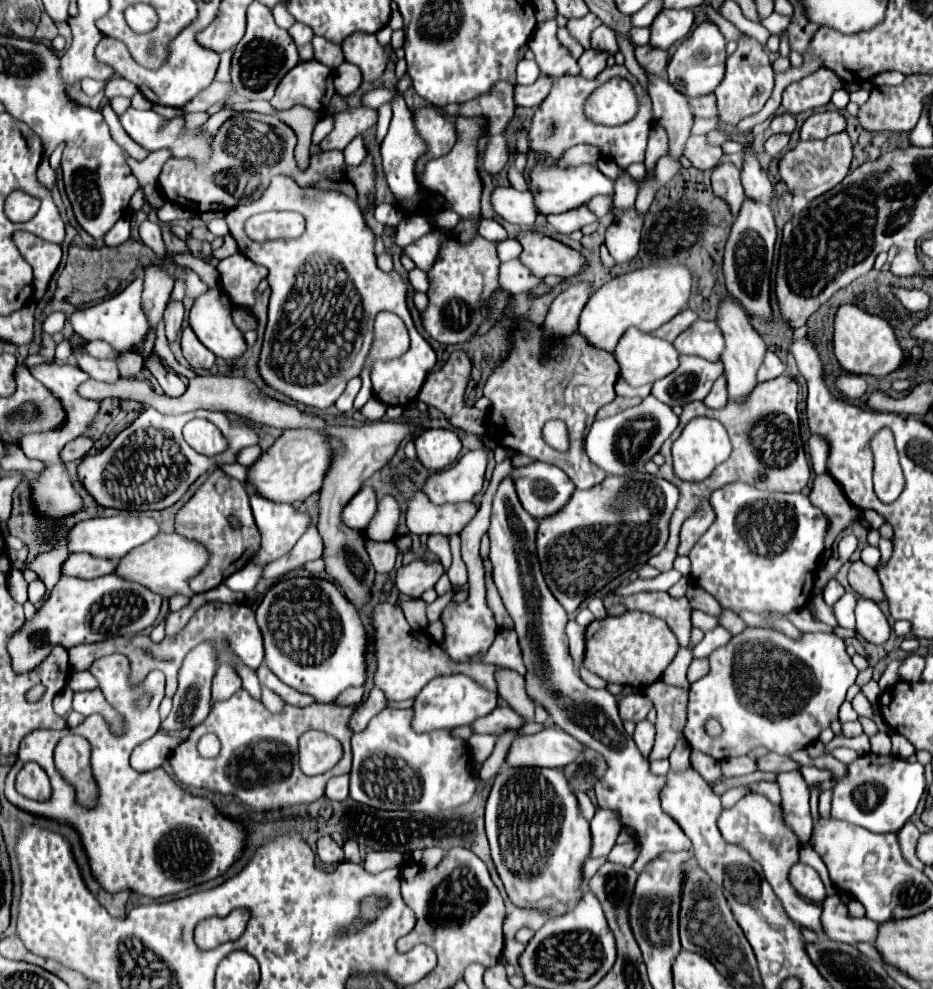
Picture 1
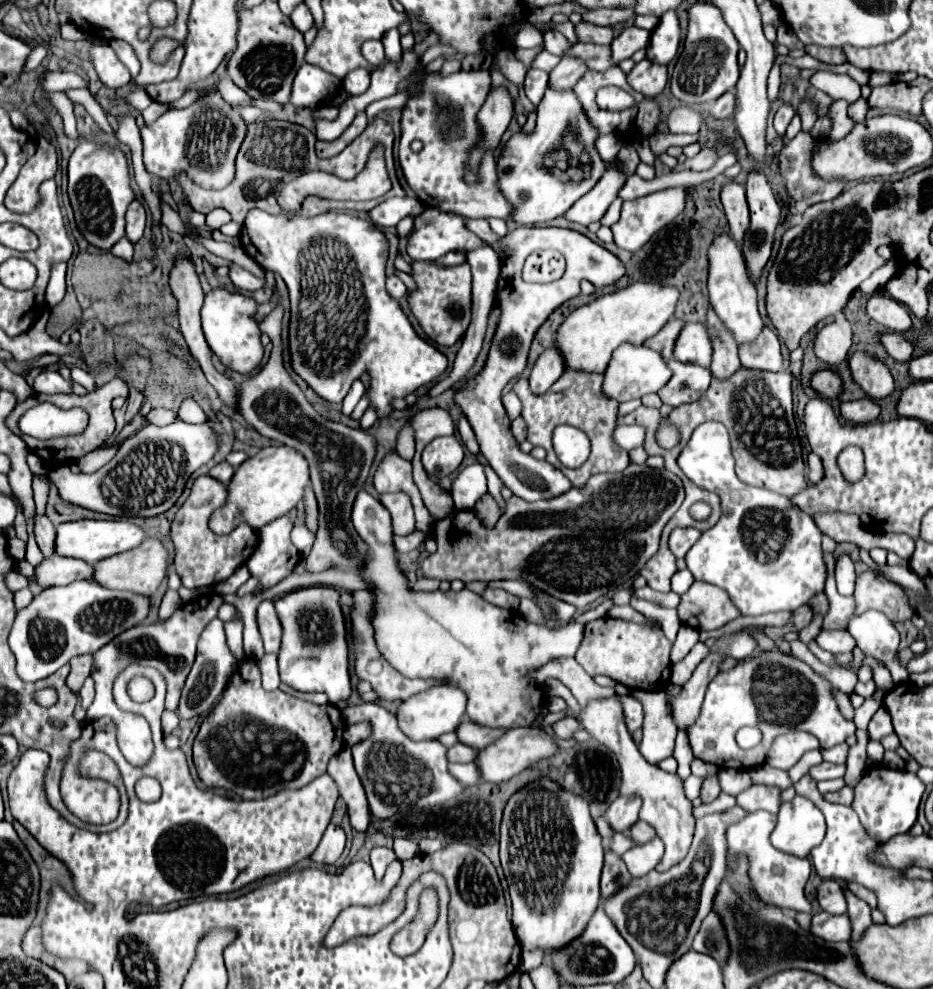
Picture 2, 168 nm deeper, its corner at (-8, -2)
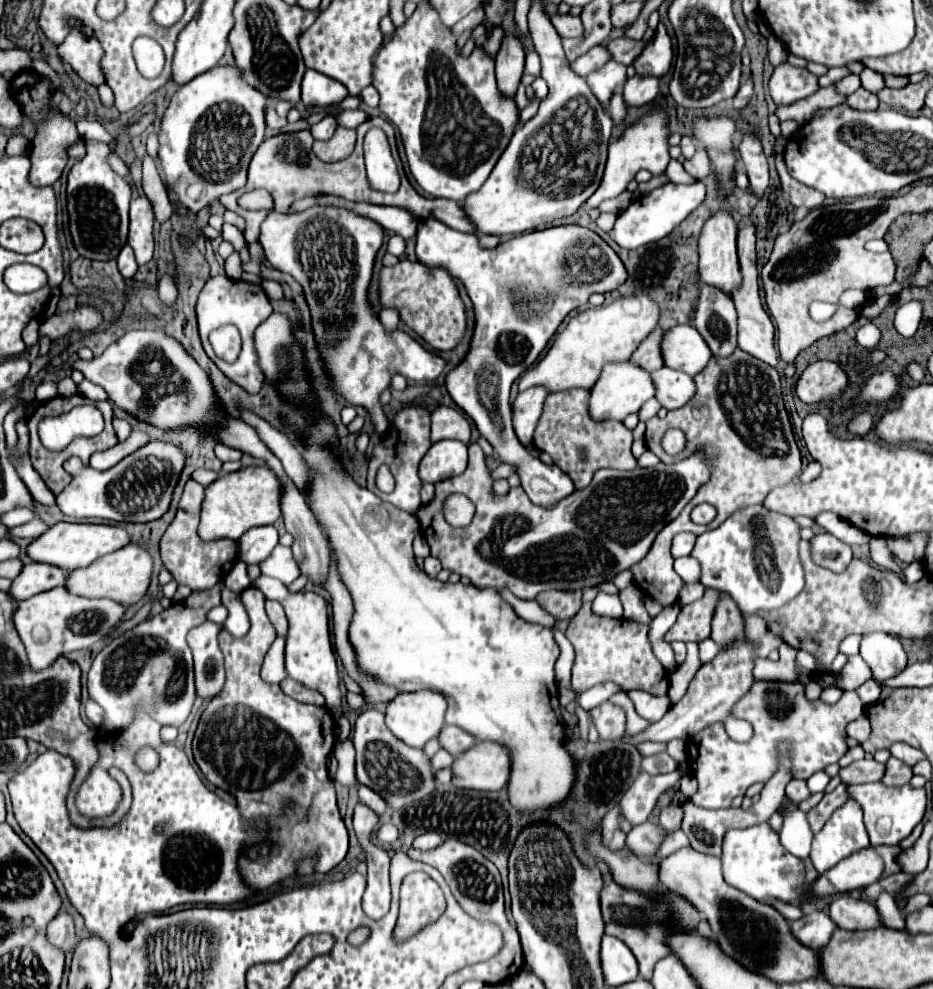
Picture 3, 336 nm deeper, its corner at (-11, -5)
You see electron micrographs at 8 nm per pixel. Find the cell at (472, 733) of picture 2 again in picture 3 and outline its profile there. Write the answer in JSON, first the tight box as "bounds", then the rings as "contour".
{"bounds":[439,726,477,756],"contour":[[[445,726],[439,734],[439,742],[447,752],[459,756],[471,746],[475,746],[477,738],[471,738],[471,734],[467,734],[465,730],[459,730],[459,726]]]}

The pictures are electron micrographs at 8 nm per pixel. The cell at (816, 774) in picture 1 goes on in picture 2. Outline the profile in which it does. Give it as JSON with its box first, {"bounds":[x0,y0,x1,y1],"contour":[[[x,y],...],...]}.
{"bounds":[822,743,848,763],"contour":[[[842,743],[828,751],[822,751],[822,757],[824,757],[824,761],[830,761],[830,763],[844,763],[848,757],[848,745]]]}

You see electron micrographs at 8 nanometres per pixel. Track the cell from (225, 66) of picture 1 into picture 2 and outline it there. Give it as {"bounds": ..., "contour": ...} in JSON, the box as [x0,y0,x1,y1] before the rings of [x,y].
{"bounds":[217,78,250,104],"contour":[[[228,78],[219,81],[217,83],[217,87],[223,99],[229,104],[237,104],[245,101],[250,101],[249,95],[234,85],[234,83]]]}

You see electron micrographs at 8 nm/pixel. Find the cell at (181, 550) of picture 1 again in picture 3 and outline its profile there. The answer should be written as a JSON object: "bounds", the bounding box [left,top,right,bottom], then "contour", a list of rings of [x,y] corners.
{"bounds":[65,544,153,606],"contour":[[[127,544],[125,548],[95,560],[87,568],[71,570],[69,580],[67,580],[65,586],[69,588],[69,592],[73,592],[77,596],[111,598],[111,600],[121,602],[125,606],[133,606],[147,594],[149,584],[151,584],[151,574],[153,574],[153,558],[151,558],[151,554],[145,548],[137,546],[137,544]]]}

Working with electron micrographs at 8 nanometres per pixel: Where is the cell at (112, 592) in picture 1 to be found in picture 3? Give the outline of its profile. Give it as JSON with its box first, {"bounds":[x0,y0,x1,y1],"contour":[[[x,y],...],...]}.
{"bounds":[13,588,127,672],"contour":[[[55,588],[43,594],[35,594],[35,598],[21,600],[13,620],[21,642],[25,644],[31,670],[39,672],[47,670],[57,658],[75,650],[85,650],[99,642],[123,620],[125,610],[127,608],[115,600],[83,598],[71,594],[67,588]]]}

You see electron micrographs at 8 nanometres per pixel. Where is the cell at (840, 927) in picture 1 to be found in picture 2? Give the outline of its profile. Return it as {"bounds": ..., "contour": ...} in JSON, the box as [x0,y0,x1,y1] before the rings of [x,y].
{"bounds":[810,911,852,941],"contour":[[[820,911],[812,917],[810,931],[824,941],[848,941],[852,927],[848,915],[828,915]]]}

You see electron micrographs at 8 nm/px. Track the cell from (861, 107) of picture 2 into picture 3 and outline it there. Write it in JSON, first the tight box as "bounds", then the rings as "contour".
{"bounds":[845,88,879,112],"contour":[[[859,88],[855,94],[851,94],[851,96],[847,98],[845,104],[851,106],[853,110],[865,112],[865,110],[875,110],[875,108],[879,106],[879,100],[877,100],[877,96],[875,96],[873,92],[867,92],[865,88]]]}

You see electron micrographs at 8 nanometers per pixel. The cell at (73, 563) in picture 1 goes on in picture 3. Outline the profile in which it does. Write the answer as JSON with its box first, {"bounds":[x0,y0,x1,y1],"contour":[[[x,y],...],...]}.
{"bounds":[9,562,69,600],"contour":[[[33,562],[33,564],[23,566],[21,574],[13,580],[9,594],[15,600],[25,600],[25,598],[31,598],[39,592],[63,586],[67,582],[67,578],[69,578],[69,574],[57,566]]]}

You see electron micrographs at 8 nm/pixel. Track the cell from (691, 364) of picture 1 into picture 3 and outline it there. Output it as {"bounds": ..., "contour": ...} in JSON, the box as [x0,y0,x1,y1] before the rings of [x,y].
{"bounds":[651,366,695,410],"contour":[[[663,366],[661,370],[655,370],[651,376],[653,376],[655,388],[657,388],[655,398],[667,410],[681,408],[681,406],[685,406],[685,402],[689,402],[695,396],[693,376],[689,376],[681,370]]]}

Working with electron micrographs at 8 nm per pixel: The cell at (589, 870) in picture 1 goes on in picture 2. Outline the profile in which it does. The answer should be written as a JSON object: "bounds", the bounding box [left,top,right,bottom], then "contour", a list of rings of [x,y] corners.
{"bounds":[610,833,634,855],"contour":[[[616,833],[616,835],[614,835],[614,841],[612,841],[612,845],[610,845],[610,849],[616,851],[618,855],[624,855],[630,847],[634,847],[634,841],[632,841],[630,835],[626,835],[626,833]]]}

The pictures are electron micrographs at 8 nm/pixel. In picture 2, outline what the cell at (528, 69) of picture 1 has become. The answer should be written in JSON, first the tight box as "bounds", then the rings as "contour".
{"bounds":[524,69,548,105],"contour":[[[530,69],[528,75],[526,75],[526,81],[524,81],[524,89],[526,89],[528,99],[534,105],[540,103],[546,87],[548,87],[548,73],[546,71],[538,71],[538,69]]]}

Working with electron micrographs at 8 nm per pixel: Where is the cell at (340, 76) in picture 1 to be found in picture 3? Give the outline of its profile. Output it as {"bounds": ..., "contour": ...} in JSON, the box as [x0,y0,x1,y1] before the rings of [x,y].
{"bounds":[359,86,379,108],"contour":[[[365,86],[365,88],[361,90],[359,96],[361,96],[361,100],[363,100],[367,106],[377,108],[377,104],[379,104],[379,94],[377,94],[375,86]]]}

